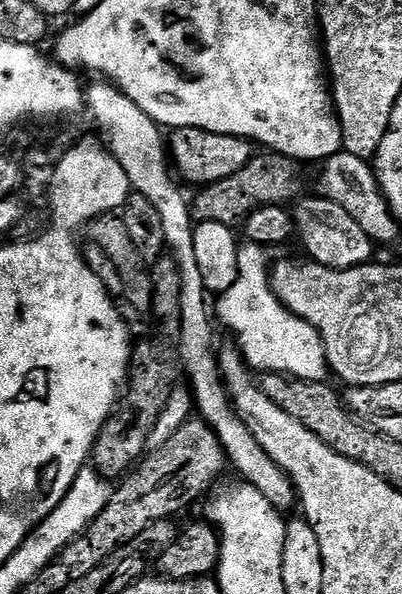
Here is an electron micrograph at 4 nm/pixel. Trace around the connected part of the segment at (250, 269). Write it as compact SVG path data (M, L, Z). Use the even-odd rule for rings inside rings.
M246 244L238 252L238 275L236 284L232 288L221 291L222 298L216 302L216 318L223 322L232 333L238 337L237 345L242 351L247 363L274 362L273 373L289 374L292 378L299 378L305 382L326 382L328 367L326 364L326 349L322 347L322 335L312 324L308 324L300 316L296 316L274 294L270 286L271 259L266 259L267 251L263 247Z

